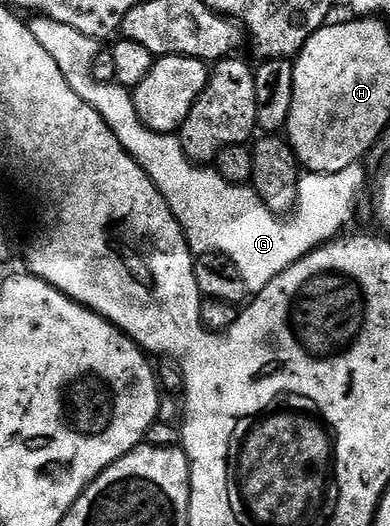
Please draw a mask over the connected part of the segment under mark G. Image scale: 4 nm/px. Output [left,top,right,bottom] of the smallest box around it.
[28,16,365,294]

